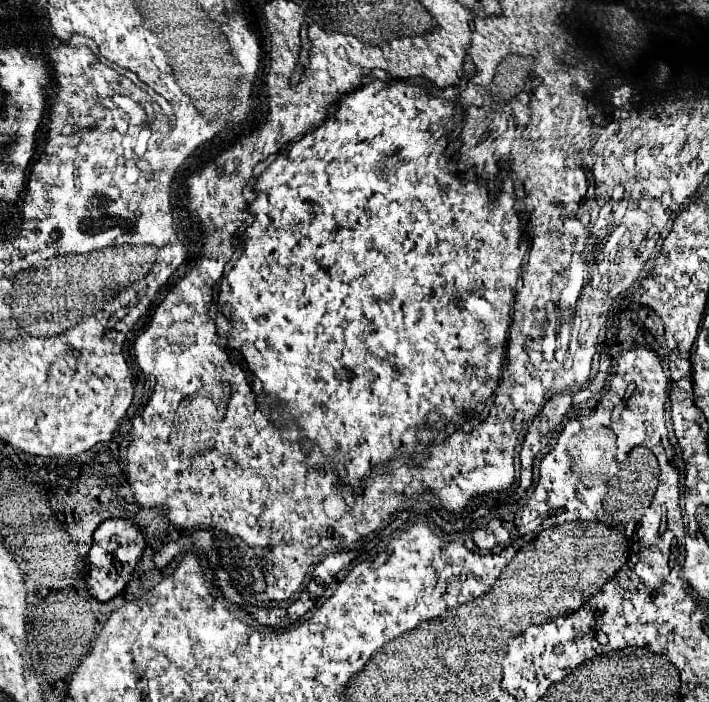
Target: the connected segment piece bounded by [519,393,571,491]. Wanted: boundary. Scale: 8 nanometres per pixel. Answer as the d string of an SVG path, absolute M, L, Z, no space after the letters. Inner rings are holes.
M557 393L555 397L551 397L545 407L541 409L541 413L535 417L535 421L531 423L527 435L525 435L525 443L521 449L521 477L519 477L519 491L527 491L527 487L533 481L533 461L537 457L539 451L543 451L545 447L551 445L551 441L555 441L555 435L561 427L561 421L565 417L565 413L571 407L571 395L569 393Z

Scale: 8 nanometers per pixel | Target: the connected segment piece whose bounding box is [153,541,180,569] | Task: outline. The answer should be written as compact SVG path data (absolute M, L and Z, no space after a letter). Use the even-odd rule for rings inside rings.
M170 541L166 545L164 545L159 551L157 551L157 555L155 555L155 567L157 569L162 569L166 565L168 565L177 554L180 552L180 548L175 541Z

